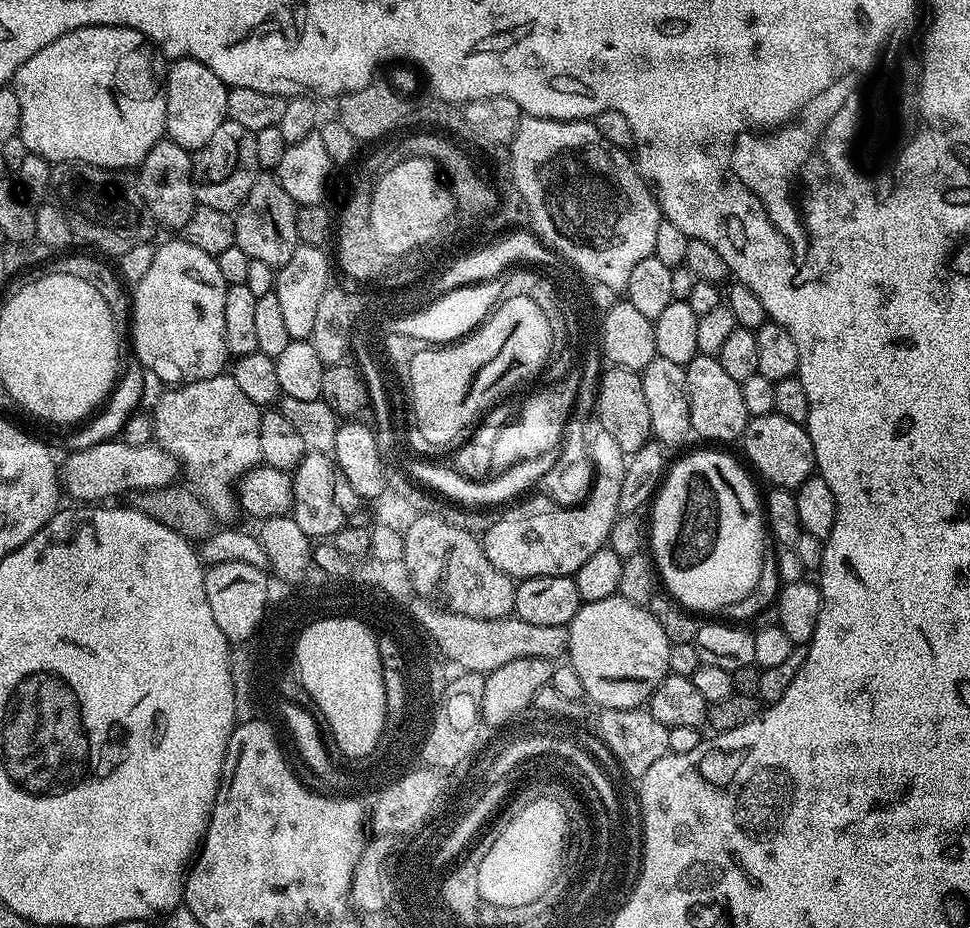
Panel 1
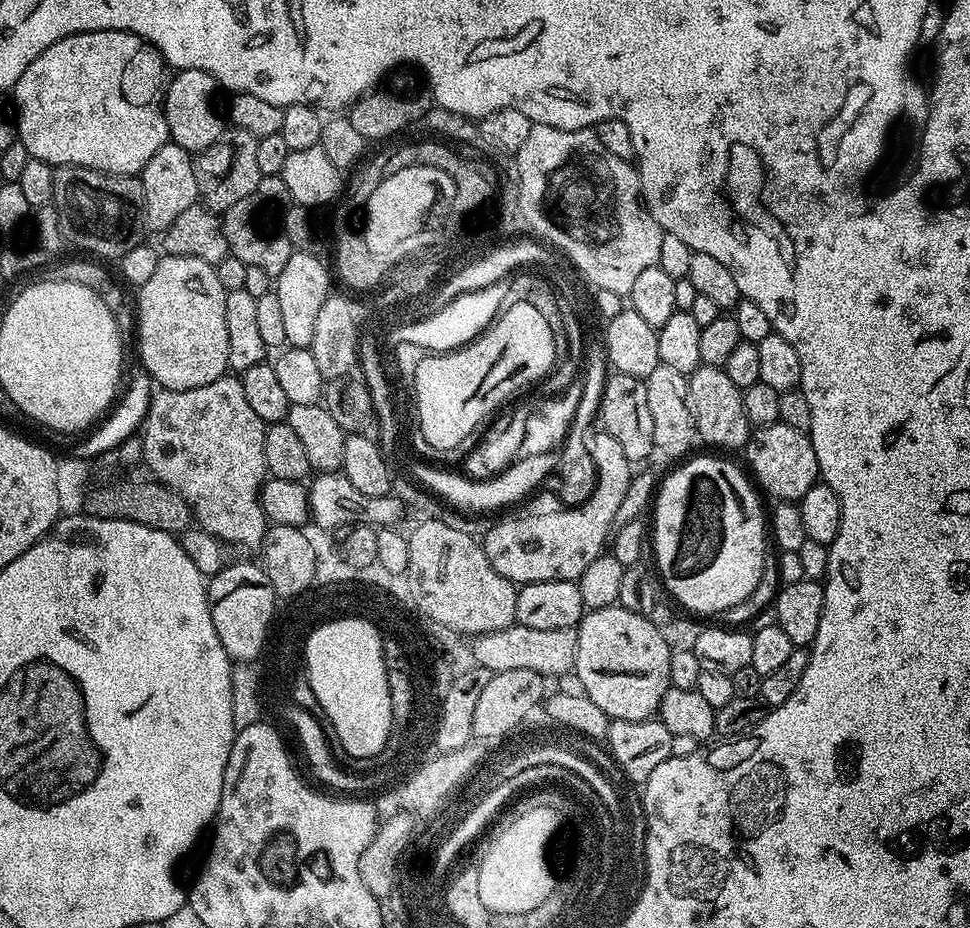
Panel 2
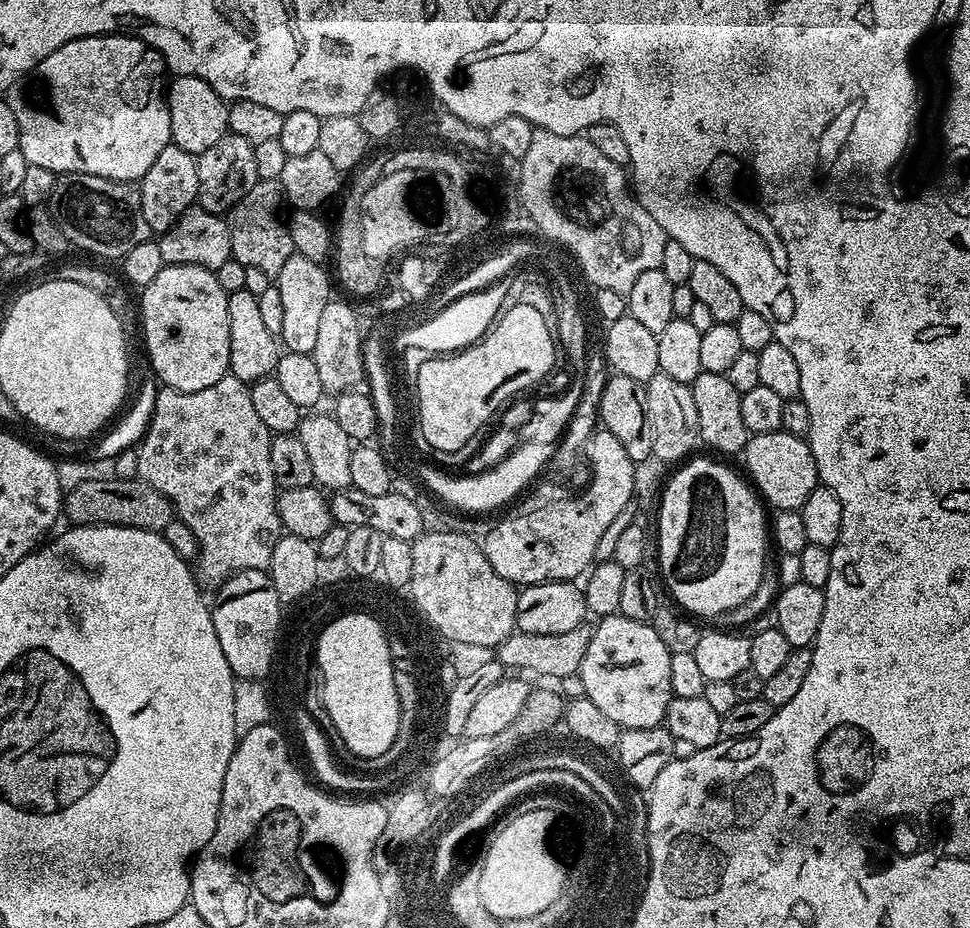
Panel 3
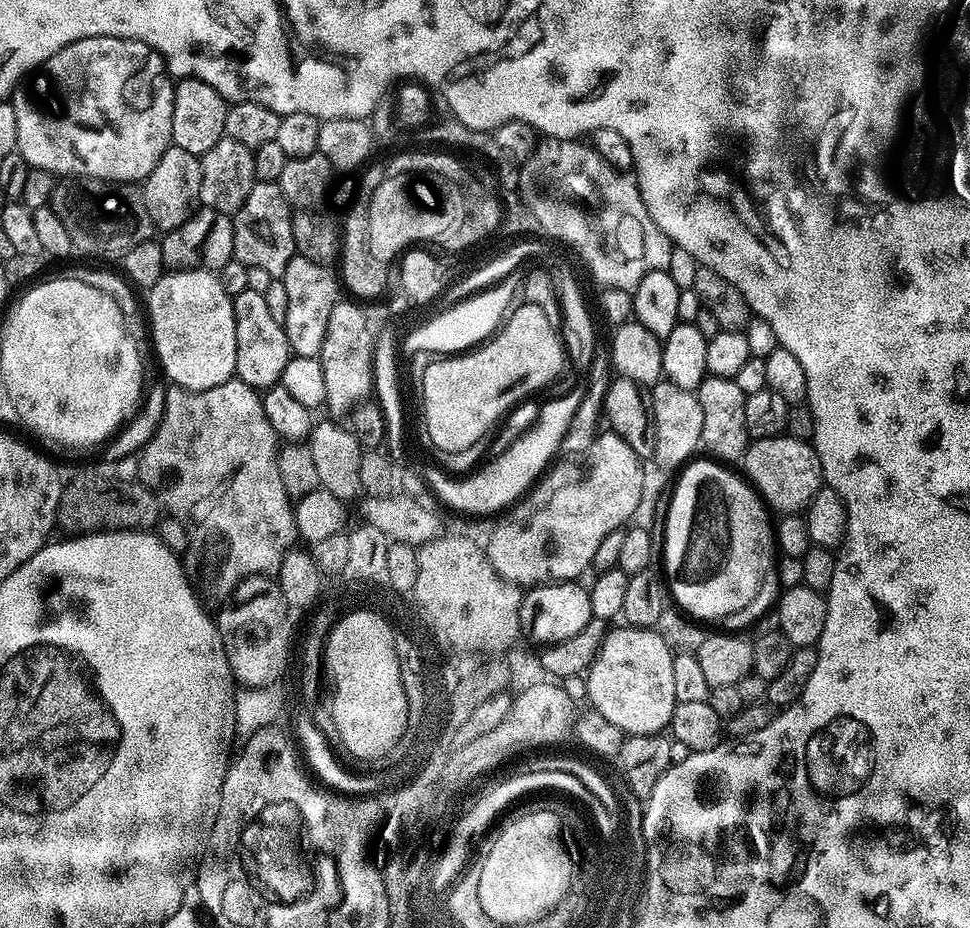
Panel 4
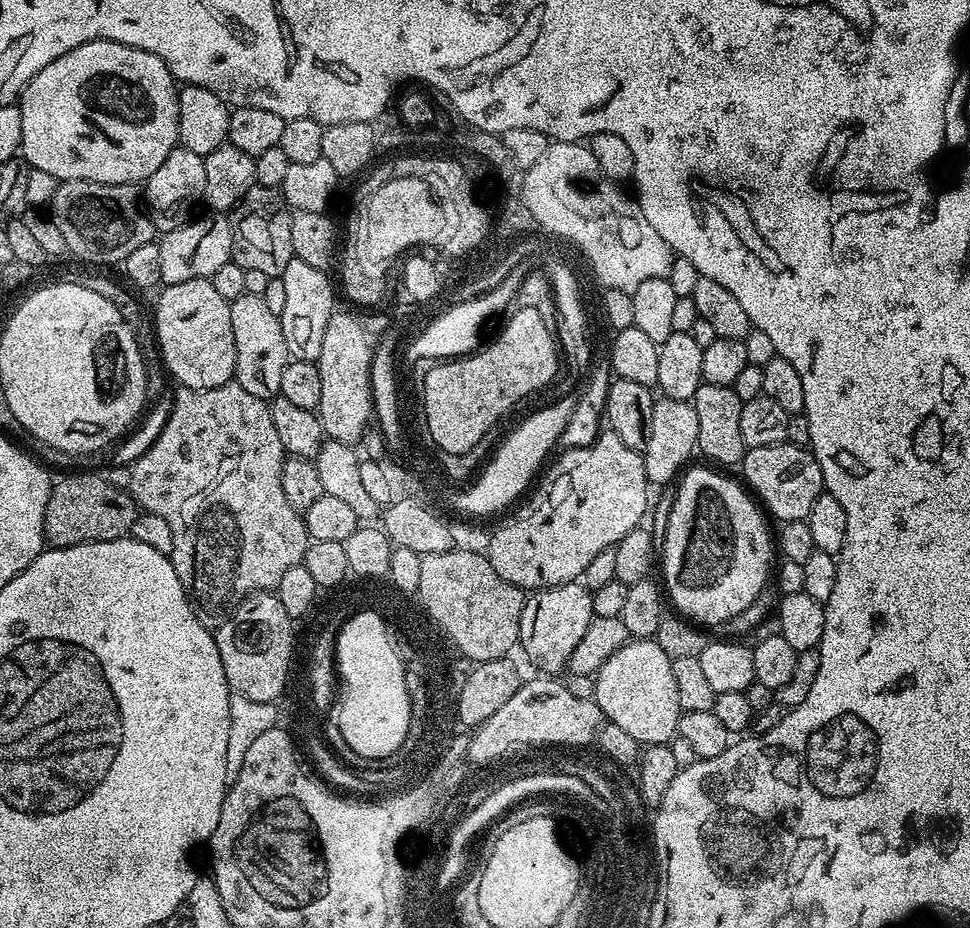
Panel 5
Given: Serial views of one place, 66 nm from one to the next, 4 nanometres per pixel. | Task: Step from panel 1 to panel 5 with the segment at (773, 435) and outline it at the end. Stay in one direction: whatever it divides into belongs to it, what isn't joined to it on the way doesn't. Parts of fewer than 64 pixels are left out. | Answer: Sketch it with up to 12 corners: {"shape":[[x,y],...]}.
{"shape":[[799,444],[747,449],[747,487],[769,517],[807,520],[825,491]]}

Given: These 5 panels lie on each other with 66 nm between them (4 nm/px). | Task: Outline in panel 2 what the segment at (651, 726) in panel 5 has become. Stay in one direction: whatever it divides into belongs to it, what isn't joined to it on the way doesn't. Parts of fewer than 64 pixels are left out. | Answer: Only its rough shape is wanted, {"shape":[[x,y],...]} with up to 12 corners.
{"shape":[[585,611],[574,671],[612,720],[651,720],[671,650],[648,616]]}

